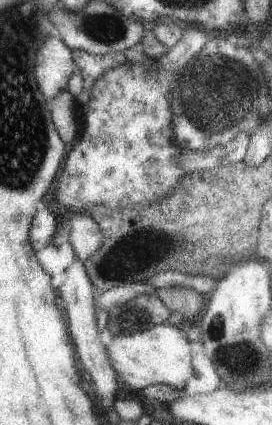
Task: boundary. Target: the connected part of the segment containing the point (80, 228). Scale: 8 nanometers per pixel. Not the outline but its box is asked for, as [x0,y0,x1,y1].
[66,214,102,263]

